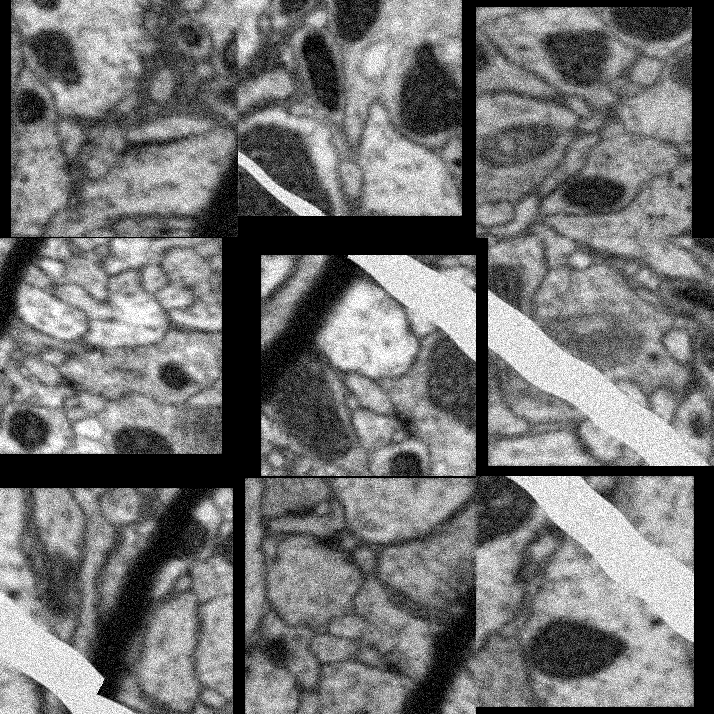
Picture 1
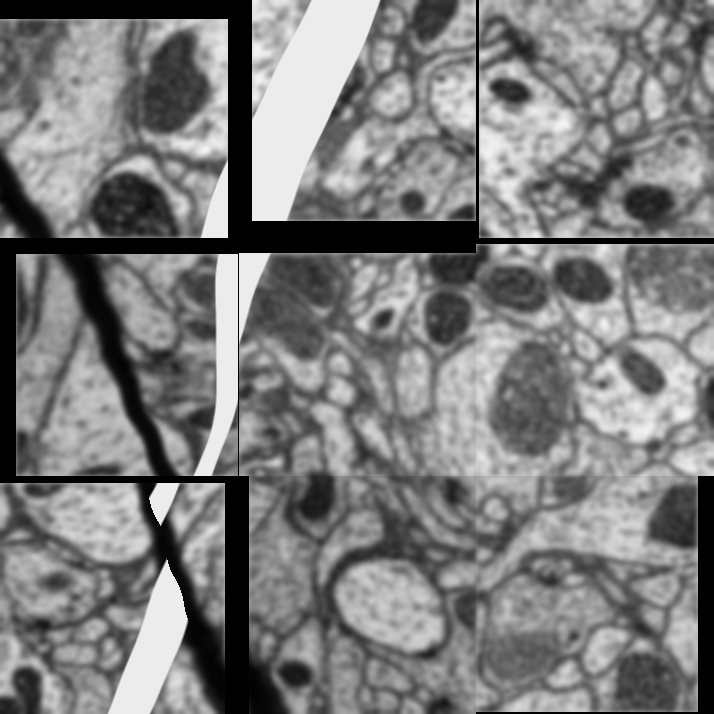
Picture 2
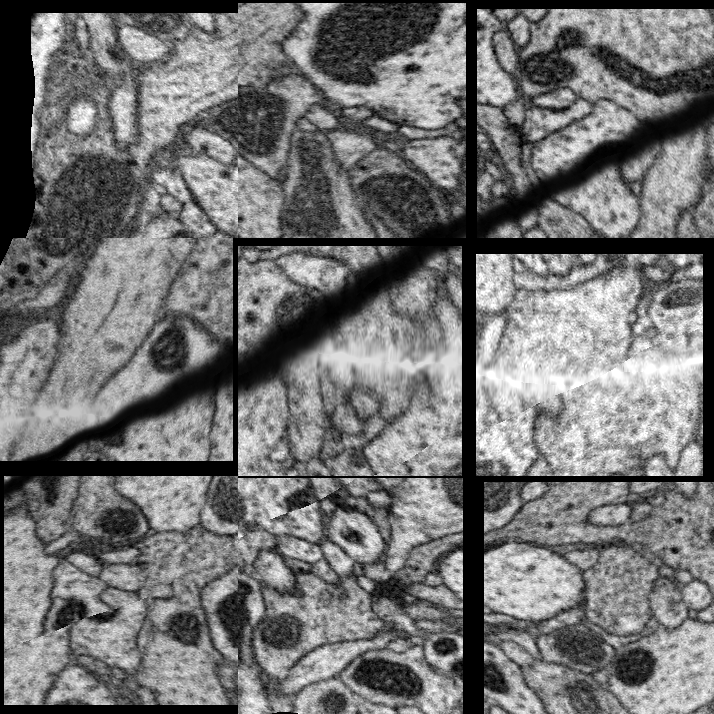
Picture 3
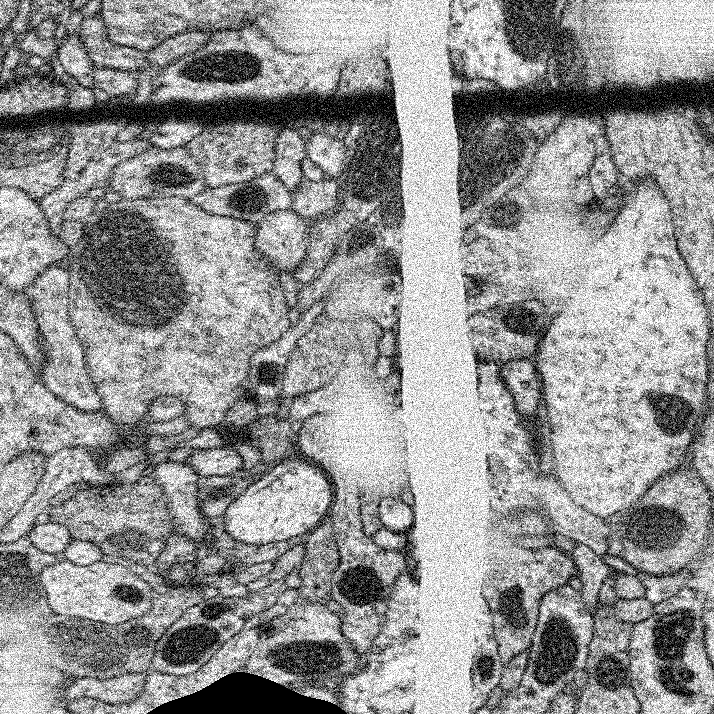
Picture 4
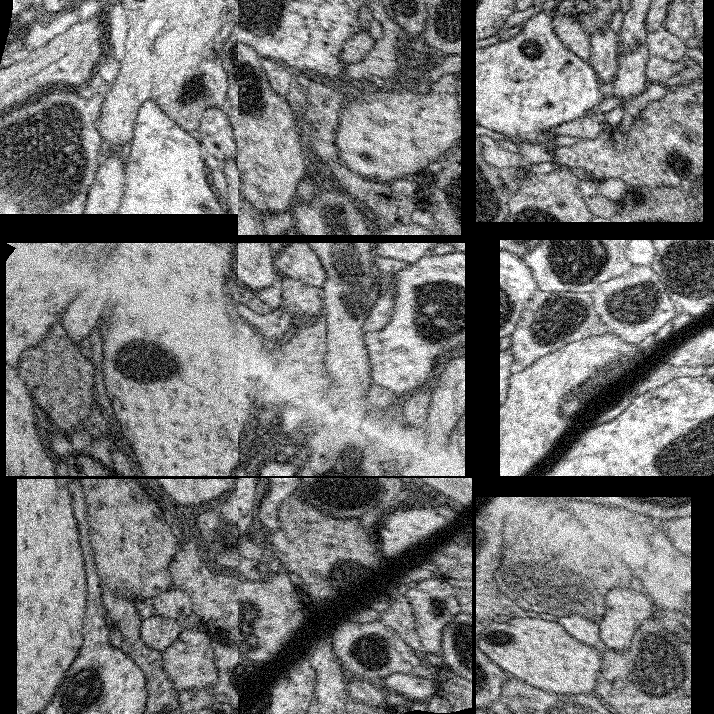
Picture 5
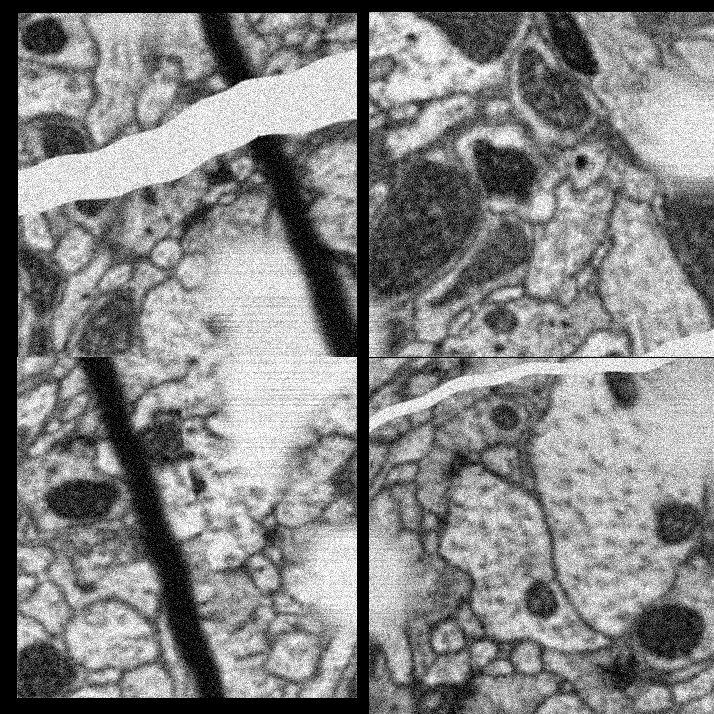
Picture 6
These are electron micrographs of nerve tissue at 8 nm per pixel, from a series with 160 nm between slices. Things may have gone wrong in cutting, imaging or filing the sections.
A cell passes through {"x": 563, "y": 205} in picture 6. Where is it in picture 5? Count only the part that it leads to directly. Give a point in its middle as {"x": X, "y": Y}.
{"x": 247, "y": 254}

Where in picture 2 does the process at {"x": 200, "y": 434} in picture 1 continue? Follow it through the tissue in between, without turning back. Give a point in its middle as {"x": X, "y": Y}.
{"x": 680, "y": 278}

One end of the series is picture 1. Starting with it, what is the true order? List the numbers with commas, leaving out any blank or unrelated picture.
1, 5, 2, 4, 6, 3

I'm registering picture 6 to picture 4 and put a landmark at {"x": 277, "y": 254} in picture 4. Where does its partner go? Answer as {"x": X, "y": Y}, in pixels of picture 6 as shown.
{"x": 299, "y": 692}

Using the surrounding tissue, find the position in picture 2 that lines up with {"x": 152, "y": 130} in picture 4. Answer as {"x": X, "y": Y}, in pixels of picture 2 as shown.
{"x": 556, "y": 232}

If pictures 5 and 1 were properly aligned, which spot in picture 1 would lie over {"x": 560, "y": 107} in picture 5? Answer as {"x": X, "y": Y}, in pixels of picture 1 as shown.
{"x": 49, "y": 333}

